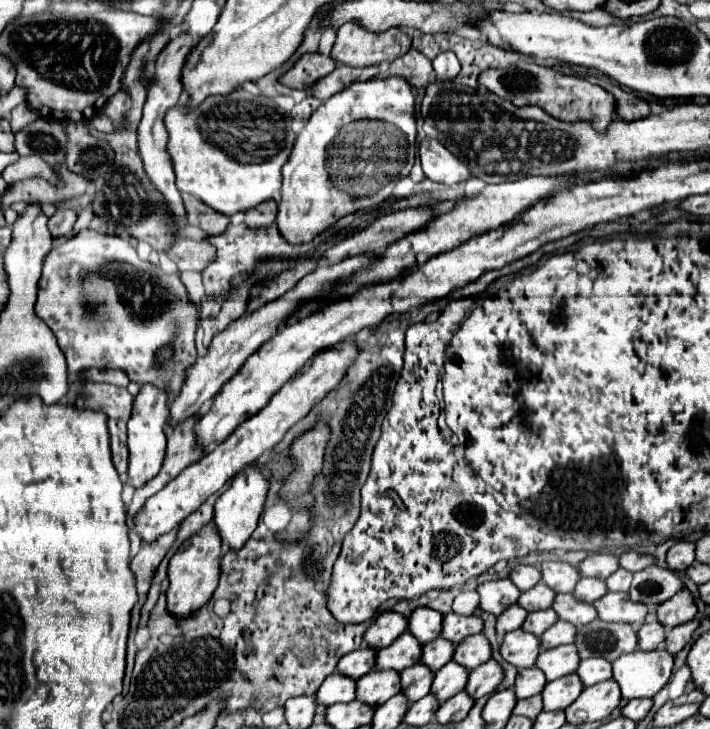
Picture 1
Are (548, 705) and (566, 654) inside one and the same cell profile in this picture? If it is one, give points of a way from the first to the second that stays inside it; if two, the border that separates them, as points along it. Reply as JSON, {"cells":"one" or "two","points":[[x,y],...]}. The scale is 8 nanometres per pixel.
{"cells":"two","points":[[548,681],[554,681],[555,679],[560,679],[561,677],[566,677],[567,675],[572,675],[573,673],[577,672]]}

